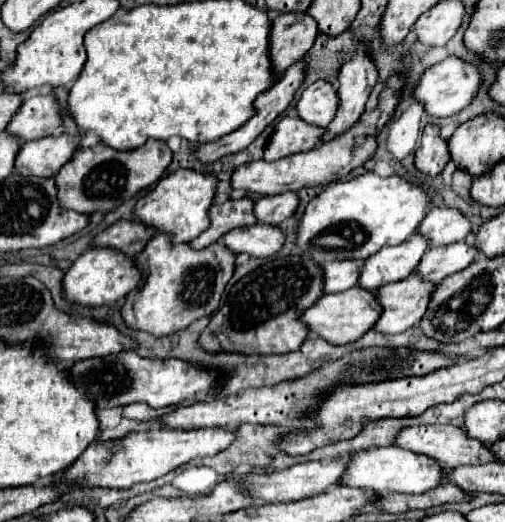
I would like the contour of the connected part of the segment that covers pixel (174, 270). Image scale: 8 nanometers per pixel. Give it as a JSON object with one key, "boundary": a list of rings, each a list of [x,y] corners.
{"boundary":[[[156,234],[148,242],[144,252],[148,256],[148,278],[146,278],[146,282],[142,282],[142,286],[138,290],[134,290],[126,296],[126,302],[122,306],[122,318],[128,328],[146,330],[146,332],[162,338],[162,336],[174,334],[178,330],[184,330],[200,316],[210,316],[218,310],[224,286],[232,278],[234,262],[236,262],[236,254],[232,250],[228,250],[222,242],[214,242],[202,250],[196,250],[188,242],[172,244],[172,238],[168,238],[168,234]]]}

